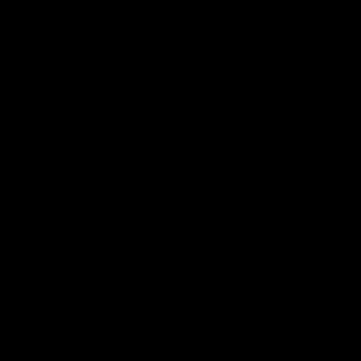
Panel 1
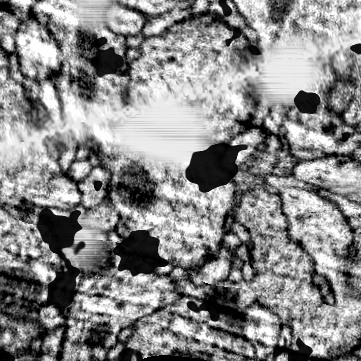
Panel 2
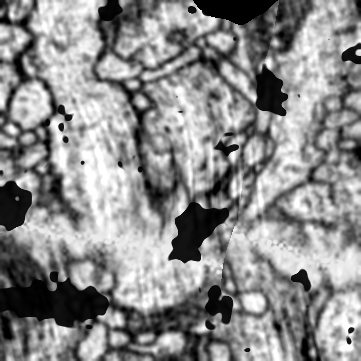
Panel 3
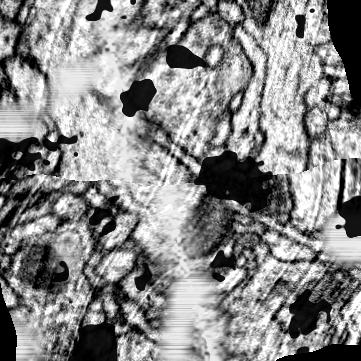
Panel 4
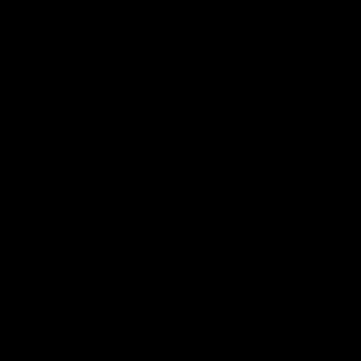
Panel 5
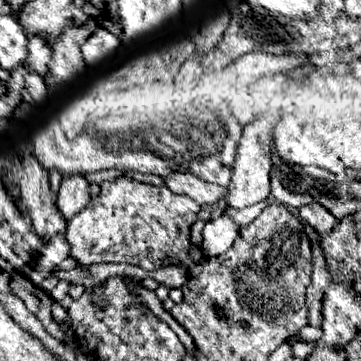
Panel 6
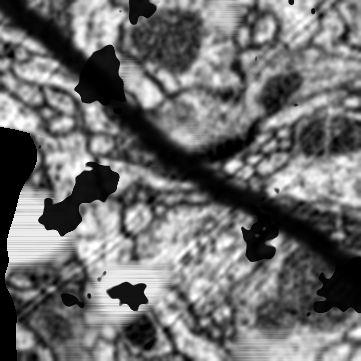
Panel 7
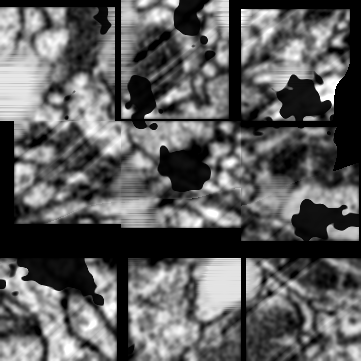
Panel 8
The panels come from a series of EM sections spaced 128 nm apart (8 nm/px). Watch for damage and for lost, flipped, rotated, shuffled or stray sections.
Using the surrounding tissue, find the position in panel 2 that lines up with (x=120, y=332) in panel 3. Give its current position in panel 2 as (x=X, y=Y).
(x=175, y=278)

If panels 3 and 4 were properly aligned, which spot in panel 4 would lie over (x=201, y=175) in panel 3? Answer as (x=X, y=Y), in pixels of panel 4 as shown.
(x=196, y=151)

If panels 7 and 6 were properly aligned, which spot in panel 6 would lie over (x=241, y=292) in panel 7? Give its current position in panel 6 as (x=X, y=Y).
(x=193, y=277)

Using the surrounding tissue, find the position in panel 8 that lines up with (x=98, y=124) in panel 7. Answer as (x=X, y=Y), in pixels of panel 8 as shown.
(x=51, y=166)

